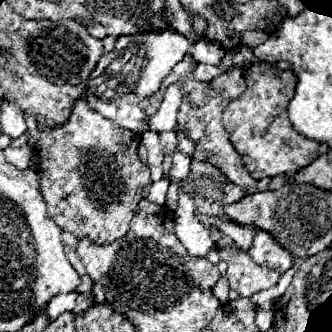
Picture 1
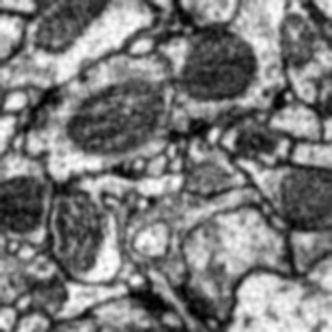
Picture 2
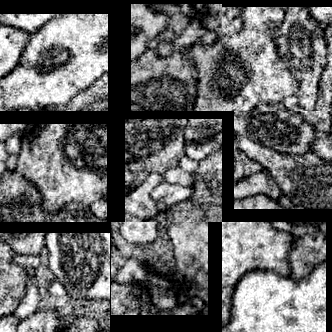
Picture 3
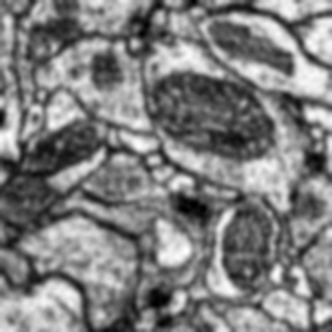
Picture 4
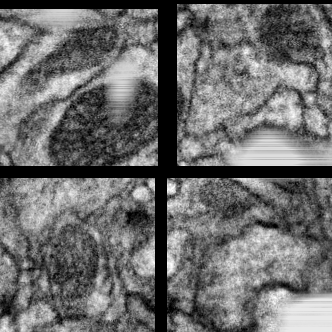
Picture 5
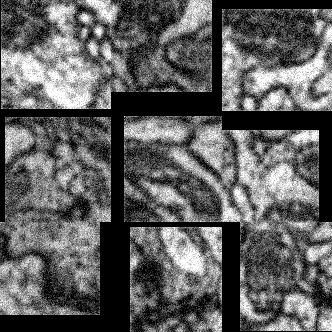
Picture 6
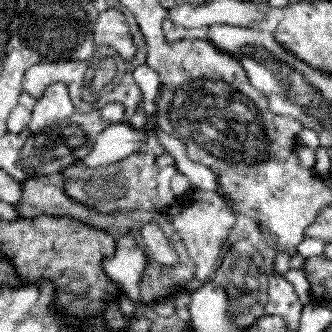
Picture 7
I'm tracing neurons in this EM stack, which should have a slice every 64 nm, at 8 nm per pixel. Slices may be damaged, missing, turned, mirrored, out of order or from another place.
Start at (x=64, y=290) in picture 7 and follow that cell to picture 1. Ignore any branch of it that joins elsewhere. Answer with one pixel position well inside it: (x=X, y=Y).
(x=259, y=126)

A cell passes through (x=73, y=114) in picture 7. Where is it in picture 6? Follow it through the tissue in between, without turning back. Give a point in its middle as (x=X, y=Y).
(x=155, y=0)

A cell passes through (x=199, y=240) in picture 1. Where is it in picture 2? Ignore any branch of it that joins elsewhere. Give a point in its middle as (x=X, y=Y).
(x=213, y=135)

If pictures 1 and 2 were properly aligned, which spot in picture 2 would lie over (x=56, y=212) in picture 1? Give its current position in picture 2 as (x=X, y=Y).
(x=98, y=63)

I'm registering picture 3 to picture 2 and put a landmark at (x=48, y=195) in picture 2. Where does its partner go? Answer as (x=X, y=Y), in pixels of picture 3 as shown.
(x=44, y=208)

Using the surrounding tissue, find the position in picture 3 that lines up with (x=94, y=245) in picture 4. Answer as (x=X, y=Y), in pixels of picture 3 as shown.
(x=229, y=240)

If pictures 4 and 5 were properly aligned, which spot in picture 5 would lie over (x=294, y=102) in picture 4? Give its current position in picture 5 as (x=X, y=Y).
(x=29, y=114)

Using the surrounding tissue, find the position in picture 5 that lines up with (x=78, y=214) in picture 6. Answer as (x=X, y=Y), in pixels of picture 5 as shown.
(x=137, y=220)

